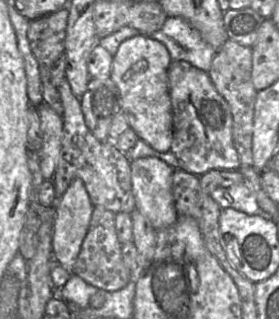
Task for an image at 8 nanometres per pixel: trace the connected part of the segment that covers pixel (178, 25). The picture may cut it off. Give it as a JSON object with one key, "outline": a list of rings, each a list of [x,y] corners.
{"outline":[[[168,16],[161,29],[150,37],[165,45],[172,61],[186,61],[205,72],[209,72],[217,53],[197,29],[179,16]]]}

